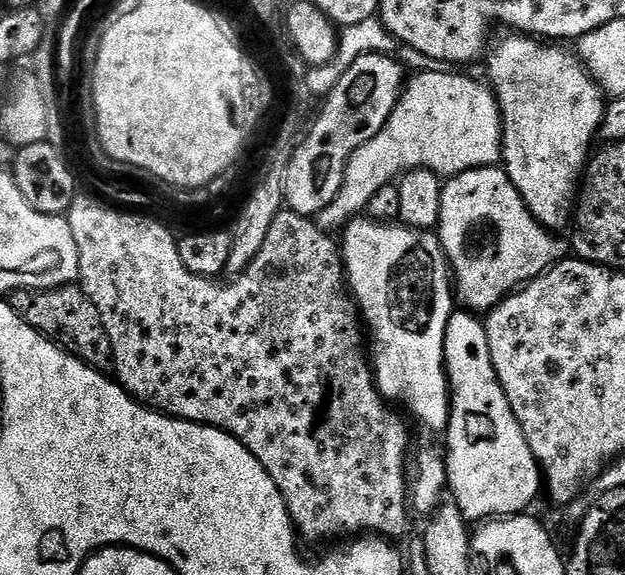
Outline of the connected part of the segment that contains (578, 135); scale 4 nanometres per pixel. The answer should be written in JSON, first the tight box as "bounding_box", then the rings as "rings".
{"bounding_box":[487,32,607,232],"rings":[[[520,32],[508,36],[510,38],[503,39],[487,54],[487,82],[497,95],[503,119],[503,169],[515,184],[519,196],[523,196],[535,220],[550,232],[561,232],[574,217],[579,187],[594,149],[593,137],[598,137],[601,124],[605,121],[607,95],[597,85],[593,75],[582,66],[580,57],[572,49],[564,50],[561,47],[564,45],[550,44]]]}

